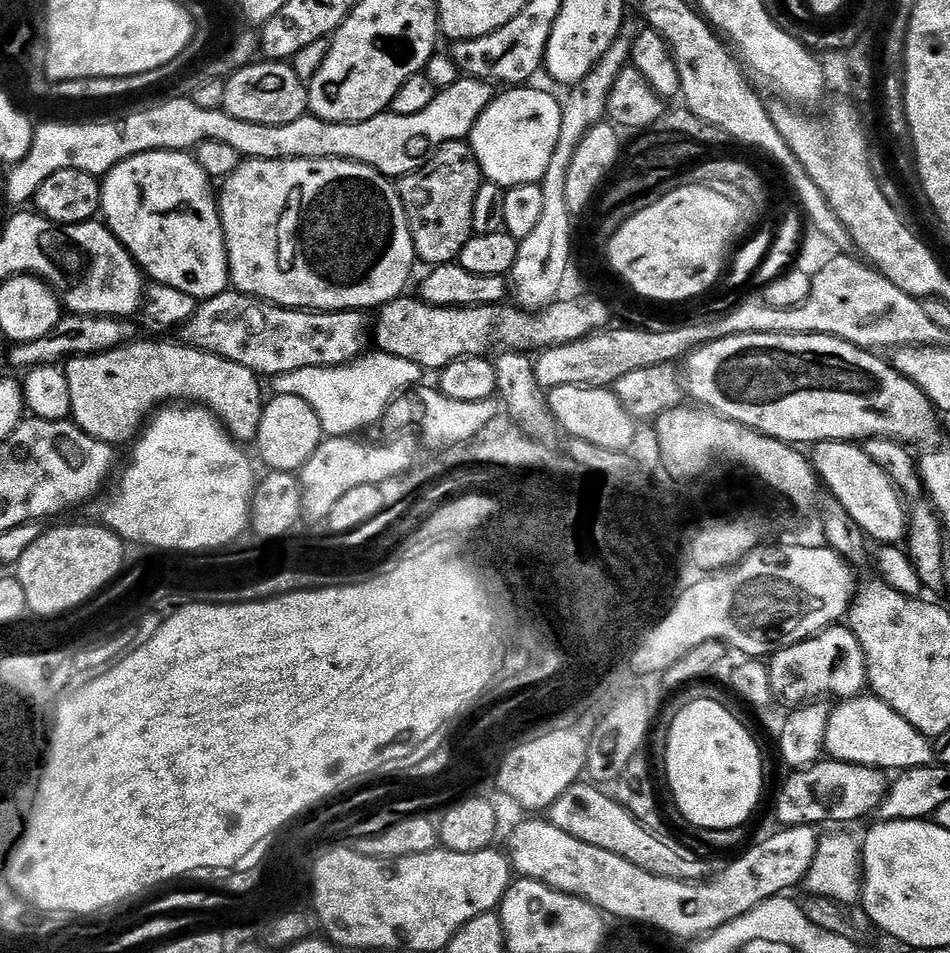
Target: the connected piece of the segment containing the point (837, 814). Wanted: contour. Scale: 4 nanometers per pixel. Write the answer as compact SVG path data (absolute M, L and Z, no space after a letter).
M823 759L804 770L795 771L783 786L776 804L781 827L819 827L826 822L854 822L879 809L888 790L889 779L881 769Z

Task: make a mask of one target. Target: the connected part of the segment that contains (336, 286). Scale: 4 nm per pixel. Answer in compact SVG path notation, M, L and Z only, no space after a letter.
M245 159L223 181L218 192L220 221L224 231L224 241L228 247L228 271L235 291L244 292L258 300L275 304L277 308L294 308L313 312L350 312L353 310L379 310L391 300L405 295L412 267L418 264L406 210L400 201L397 185L389 177L383 176L368 164L353 160L258 160Z

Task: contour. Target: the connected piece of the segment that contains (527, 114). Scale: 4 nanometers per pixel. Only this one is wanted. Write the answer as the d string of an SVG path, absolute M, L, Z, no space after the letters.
M512 86L501 91L504 93L499 93L479 116L468 137L483 177L505 190L519 184L540 184L558 144L563 120L561 101L532 87Z

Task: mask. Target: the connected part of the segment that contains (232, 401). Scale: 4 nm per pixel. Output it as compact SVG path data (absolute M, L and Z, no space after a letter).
M137 338L121 344L119 348L111 348L109 352L73 356L63 365L63 370L66 382L70 382L71 419L84 433L104 444L119 446L123 440L131 441L141 431L145 421L165 402L195 402L207 408L240 442L255 441L258 426L262 422L266 395L260 389L261 377L246 366L238 366L238 362L224 360L213 352L203 352L187 342L171 344L168 340Z

